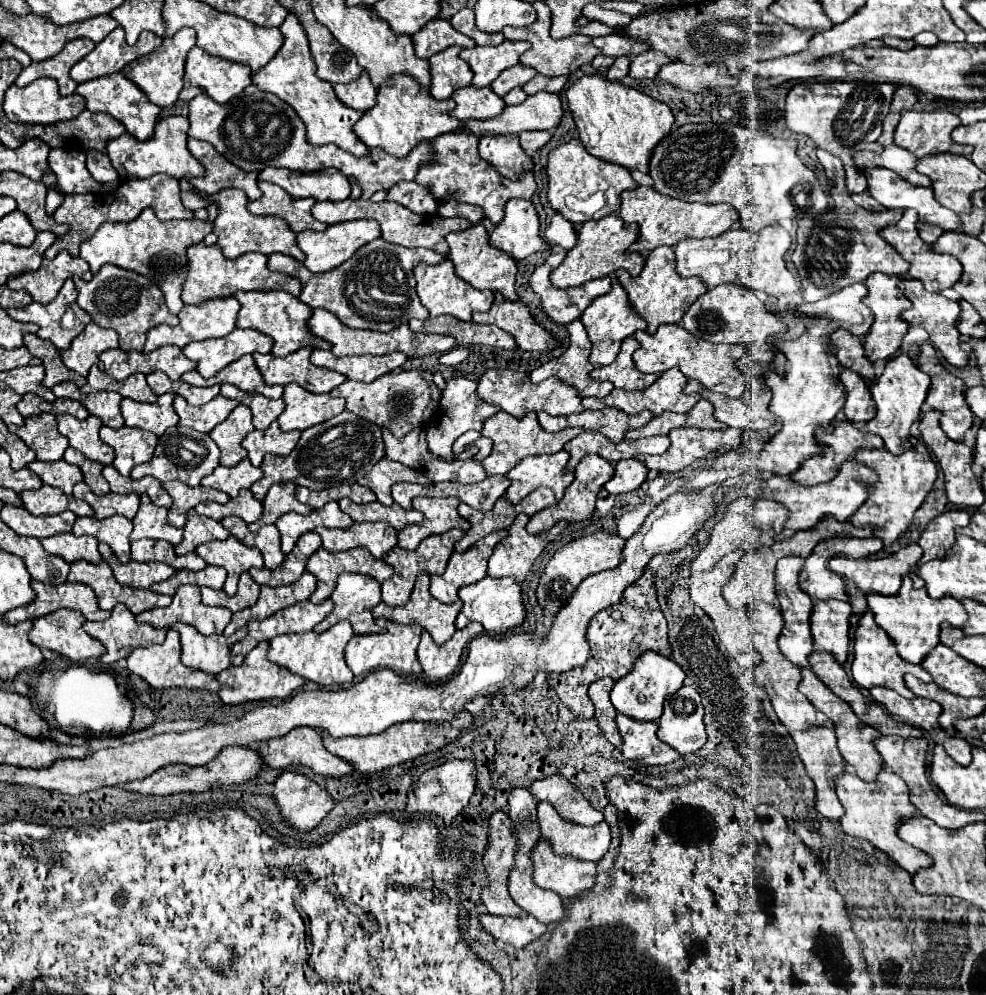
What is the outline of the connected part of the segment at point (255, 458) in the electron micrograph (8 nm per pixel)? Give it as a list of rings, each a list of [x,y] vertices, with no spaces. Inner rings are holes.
[[[272,422],[266,432],[260,432],[260,430],[250,432],[242,440],[242,446],[248,450],[250,462],[254,466],[260,466],[266,452],[276,454],[276,456],[288,456],[294,450],[294,446],[298,444],[298,440],[300,440],[300,432],[296,432],[296,430],[282,432],[278,422]]]

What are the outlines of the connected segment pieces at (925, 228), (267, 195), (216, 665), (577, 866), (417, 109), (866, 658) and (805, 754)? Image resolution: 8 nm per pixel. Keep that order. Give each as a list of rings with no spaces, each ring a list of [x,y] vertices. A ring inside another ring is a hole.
[[[920,222],[920,228],[918,230],[920,230],[922,240],[928,240],[928,244],[934,244],[940,238],[940,234],[944,232],[944,230],[940,230],[940,226],[926,224],[926,222]]]
[[[258,182],[258,188],[262,190],[262,198],[258,198],[254,202],[248,202],[248,210],[252,214],[280,216],[288,222],[290,230],[294,230],[296,234],[306,230],[306,228],[308,230],[318,230],[318,232],[328,228],[326,224],[312,218],[312,214],[310,214],[310,208],[314,206],[312,198],[296,200],[272,182]]]
[[[176,624],[176,632],[180,632],[182,642],[182,664],[204,670],[208,674],[218,674],[230,666],[240,664],[230,656],[230,646],[240,638],[226,638],[226,636],[204,636],[196,628],[188,624]]]
[[[538,842],[532,852],[532,880],[540,888],[556,892],[560,898],[574,898],[592,888],[596,876],[596,862],[576,858],[558,858],[548,850],[546,842]]]
[[[398,74],[380,88],[376,106],[364,112],[354,126],[354,132],[368,148],[382,148],[396,158],[406,158],[420,142],[432,140],[446,132],[458,132],[462,128],[462,122],[450,116],[452,108],[452,98],[438,102],[430,96],[430,92],[420,88],[420,84],[412,82],[412,78]]]
[[[870,610],[864,612],[860,616],[858,626],[856,626],[856,632],[854,632],[854,660],[852,660],[852,676],[854,676],[854,682],[860,688],[886,686],[886,688],[898,692],[904,698],[912,698],[914,694],[904,686],[904,674],[906,673],[917,675],[923,682],[933,682],[932,676],[922,666],[920,675],[919,666],[910,664],[900,658],[894,640],[888,638],[888,634],[884,634],[884,630],[880,630],[880,626],[876,626]]]
[[[812,726],[812,728],[806,728],[802,732],[790,730],[790,736],[796,744],[796,750],[798,750],[798,756],[804,764],[804,768],[806,768],[806,774],[814,782],[816,810],[828,820],[840,820],[840,814],[844,814],[844,808],[842,808],[842,804],[840,804],[840,800],[836,798],[836,792],[834,792],[834,776],[840,774],[840,770],[844,770],[844,762],[840,758],[838,748],[836,748],[834,730],[826,728],[826,726]]]

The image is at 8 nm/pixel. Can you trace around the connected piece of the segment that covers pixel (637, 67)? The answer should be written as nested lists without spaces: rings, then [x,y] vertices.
[[[654,50],[638,54],[630,60],[632,60],[632,64],[630,64],[630,76],[632,78],[656,78],[660,68],[664,64],[672,62],[666,54],[660,54],[660,52],[654,52]]]

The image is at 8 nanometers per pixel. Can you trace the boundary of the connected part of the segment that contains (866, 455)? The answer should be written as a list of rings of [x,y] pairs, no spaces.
[[[858,450],[854,456],[858,462],[864,462],[866,466],[872,466],[878,474],[876,488],[872,488],[872,494],[864,506],[850,518],[854,526],[874,526],[874,536],[882,538],[886,546],[890,546],[894,540],[898,540],[900,534],[906,532],[908,524],[912,522],[914,512],[924,502],[926,494],[932,490],[936,482],[936,464],[932,462],[928,450],[906,450],[900,456],[894,456],[888,450]]]

